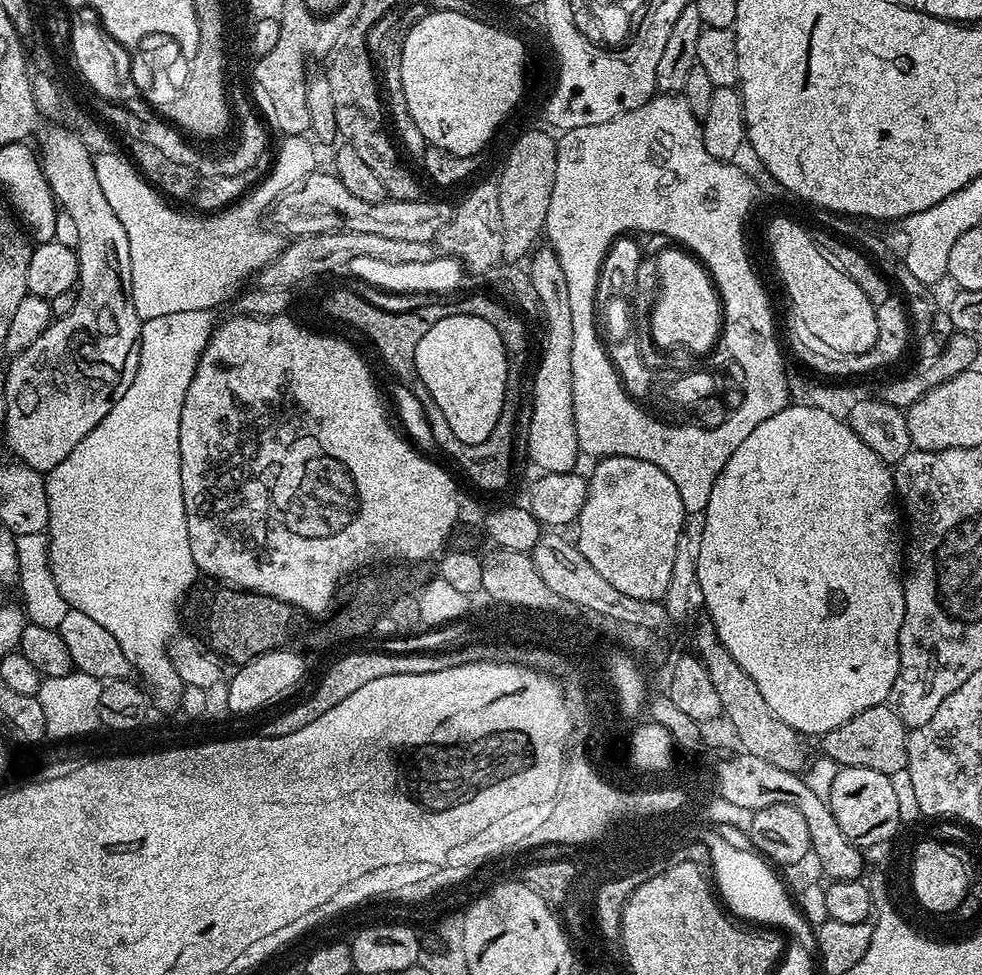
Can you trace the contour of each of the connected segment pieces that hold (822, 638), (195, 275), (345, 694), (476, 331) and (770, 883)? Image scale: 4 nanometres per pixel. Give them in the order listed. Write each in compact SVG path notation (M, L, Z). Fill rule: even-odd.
M792 404L783 408L778 414L766 418L766 422L762 422L762 426L758 426L754 430L754 434L750 434L750 438L746 438L746 442L742 442L742 446L738 446L738 450L734 450L730 462L726 462L722 474L718 474L718 478L710 490L710 498L704 507L702 519L704 519L704 529L701 530L700 536L698 535L698 547L696 549L696 588L699 595L700 592L704 595L704 604L708 607L707 619L711 620L712 625L716 628L722 646L726 646L726 650L730 650L734 662L738 662L738 666L742 666L742 670L746 670L746 674L750 674L750 678L754 678L754 686L758 686L766 706L770 706L773 714L782 718L782 722L786 722L794 731L801 734L809 732L816 738L825 732L842 726L842 722L850 722L850 718L862 714L862 710L870 710L870 706L878 706L887 701L888 695L892 693L894 678L898 674L898 666L900 665L898 634L902 630L902 618L904 617L904 586L901 572L906 564L906 536L905 533L904 536L900 533L902 512L898 507L893 469L874 450L870 450L870 447L855 433L848 422L834 418L834 414L826 414L826 410L814 410L810 406L802 406L801 404Z
M285 136L279 142L280 153L275 153L274 163L267 175L239 202L215 214L205 215L205 220L195 220L192 216L175 212L171 208L173 205L141 175L136 164L127 155L122 154L119 160L112 160L112 180L104 180L102 194L108 192L106 196L112 196L110 210L114 210L118 222L122 222L126 238L130 242L132 301L141 321L162 318L162 314L178 314L184 310L216 310L223 300L231 301L237 295L235 284L239 280L248 280L251 276L253 279L279 255L282 249L282 241L278 238L280 236L275 231L267 232L260 225L260 219L263 216L265 218L281 195L299 185L317 167L317 149L311 139L304 136Z
M379 650L373 652L352 652L349 656L340 656L328 668L328 673L320 680L320 685L313 690L312 696L305 698L301 704L296 704L285 716L280 716L277 720L272 720L269 724L264 724L258 728L259 735L266 738L278 738L286 734L294 734L294 730L302 730L302 726L307 726L309 722L314 722L314 718L322 718L326 710L331 710L333 706L338 706L345 698L350 698L354 690L361 686L375 682L378 678L390 678L399 672L406 674L434 674L438 670L452 668L458 663L457 657L452 657L447 651L438 651L435 654L424 653L386 653Z
M458 314L428 325L416 351L416 372L438 402L452 436L463 444L481 444L490 438L504 409L508 388L508 355L498 338L498 330L486 318Z
M705 824L702 828L685 827L683 832L687 841L700 840L705 845L709 863L712 862L712 870L716 880L716 890L723 902L723 905L737 919L763 926L775 928L786 933L798 944L803 945L810 952L815 951L816 936L811 921L805 919L803 912L797 906L778 878L776 871L759 853L748 850L735 849L734 846L723 841L722 834L719 834L713 825Z

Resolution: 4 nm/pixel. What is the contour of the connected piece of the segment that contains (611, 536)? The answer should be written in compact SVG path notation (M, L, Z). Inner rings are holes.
M605 456L595 461L596 469L593 470L592 476L587 477L588 493L586 494L586 502L580 511L580 518L578 521L578 529L580 533L574 537L574 543L580 549L581 554L594 566L598 573L602 574L610 585L614 586L615 590L620 590L624 594L630 595L632 598L644 600L663 601L666 590L670 586L670 578L674 570L674 554L678 550L678 542L681 536L685 535L686 528L684 528L684 519L686 513L682 506L682 498L678 494L678 486L674 486L674 482L670 482L670 478L662 470L658 470L658 466L654 466L645 460L638 458L630 458L629 456Z

